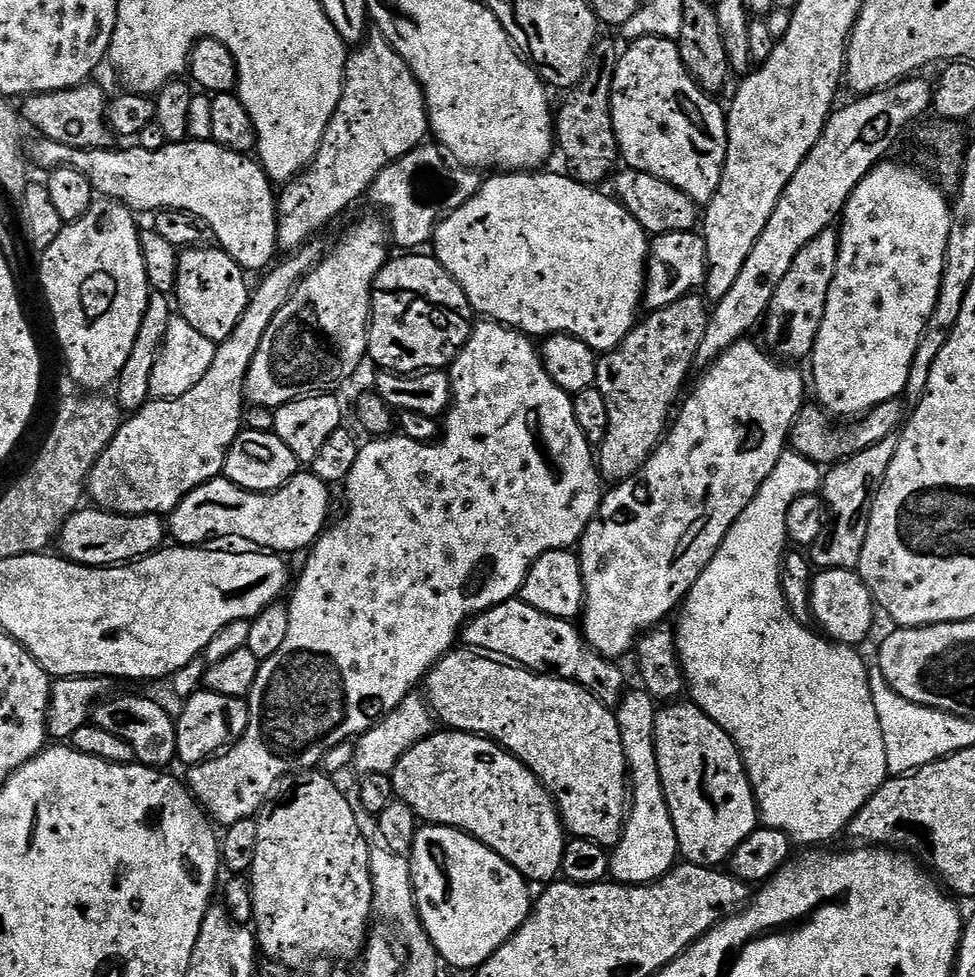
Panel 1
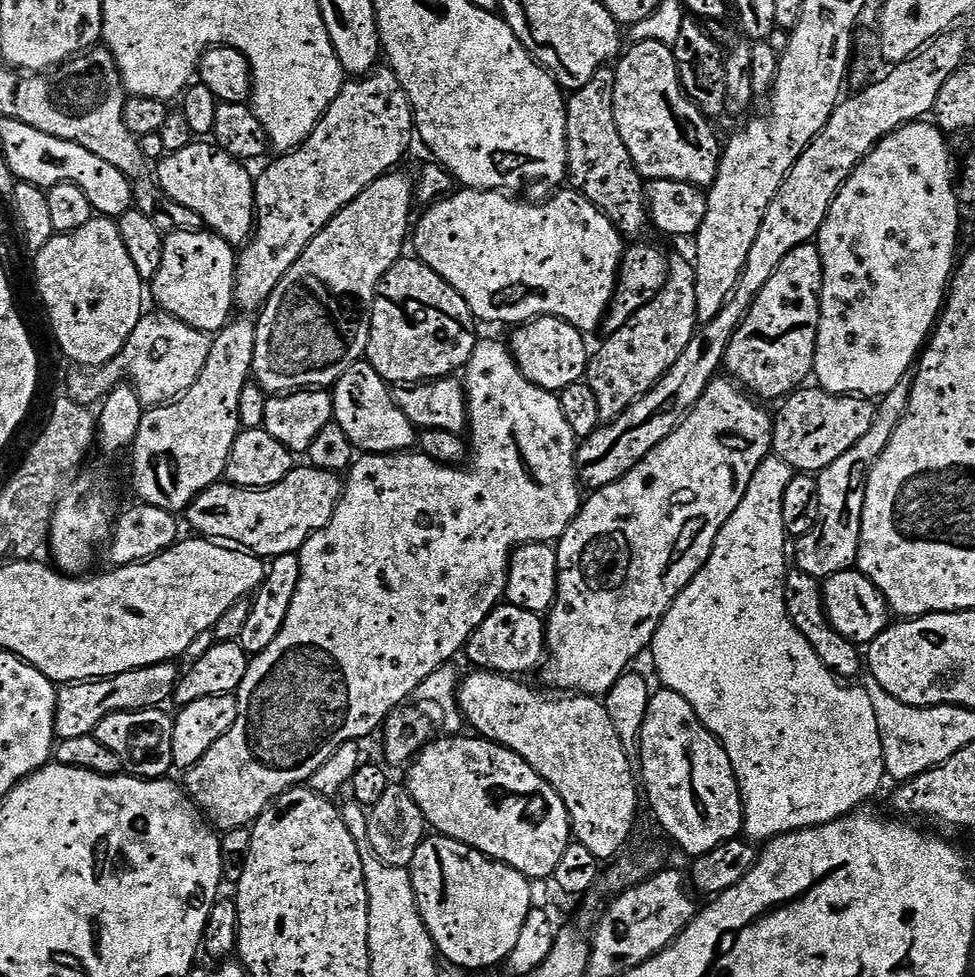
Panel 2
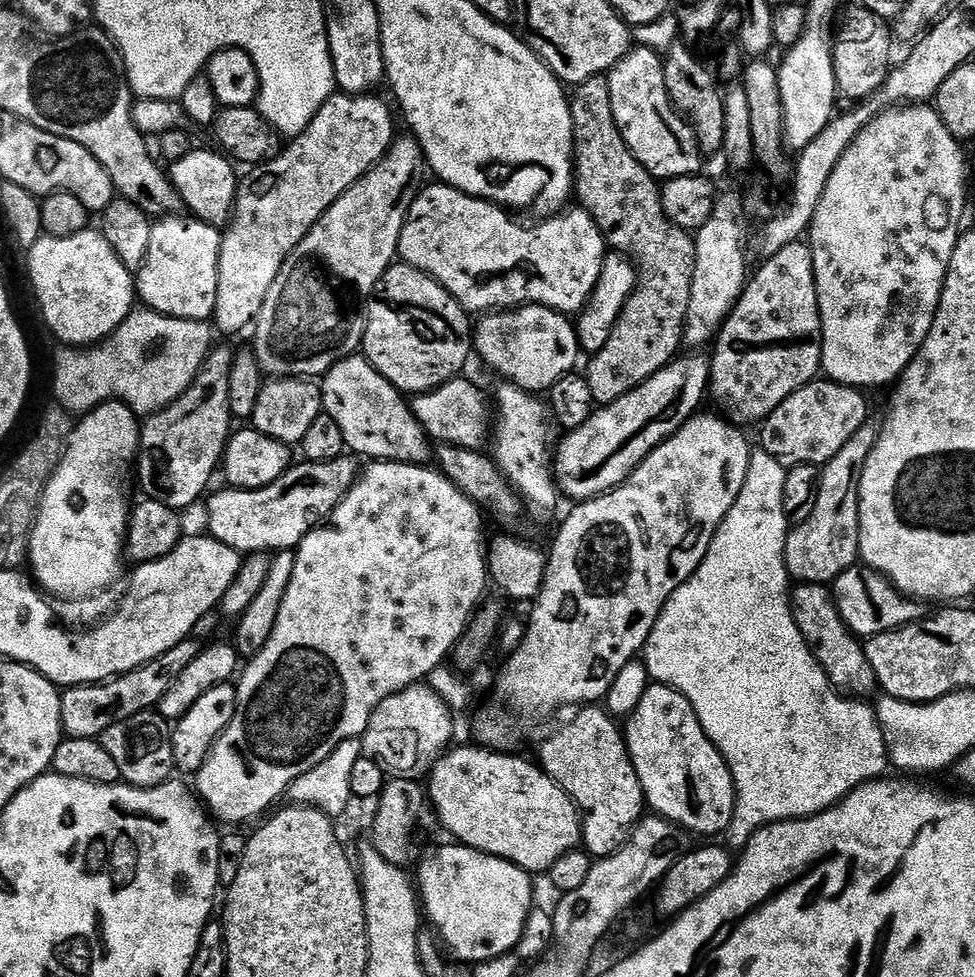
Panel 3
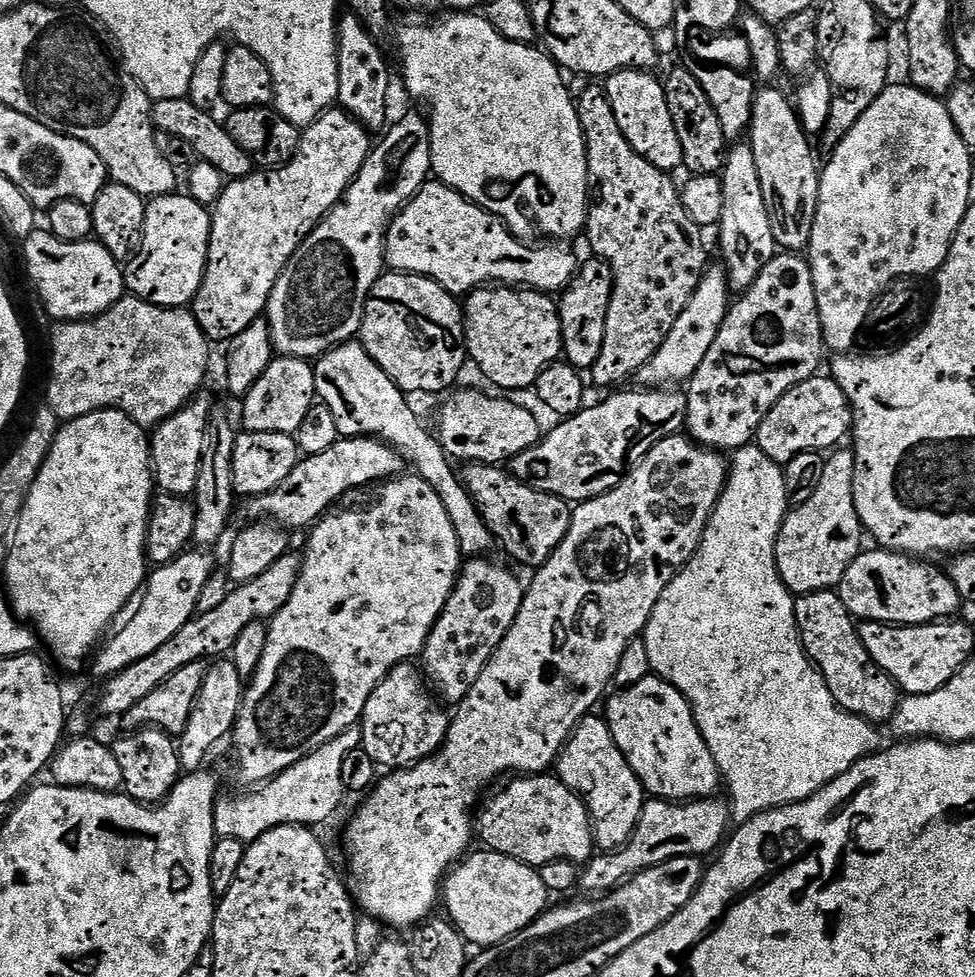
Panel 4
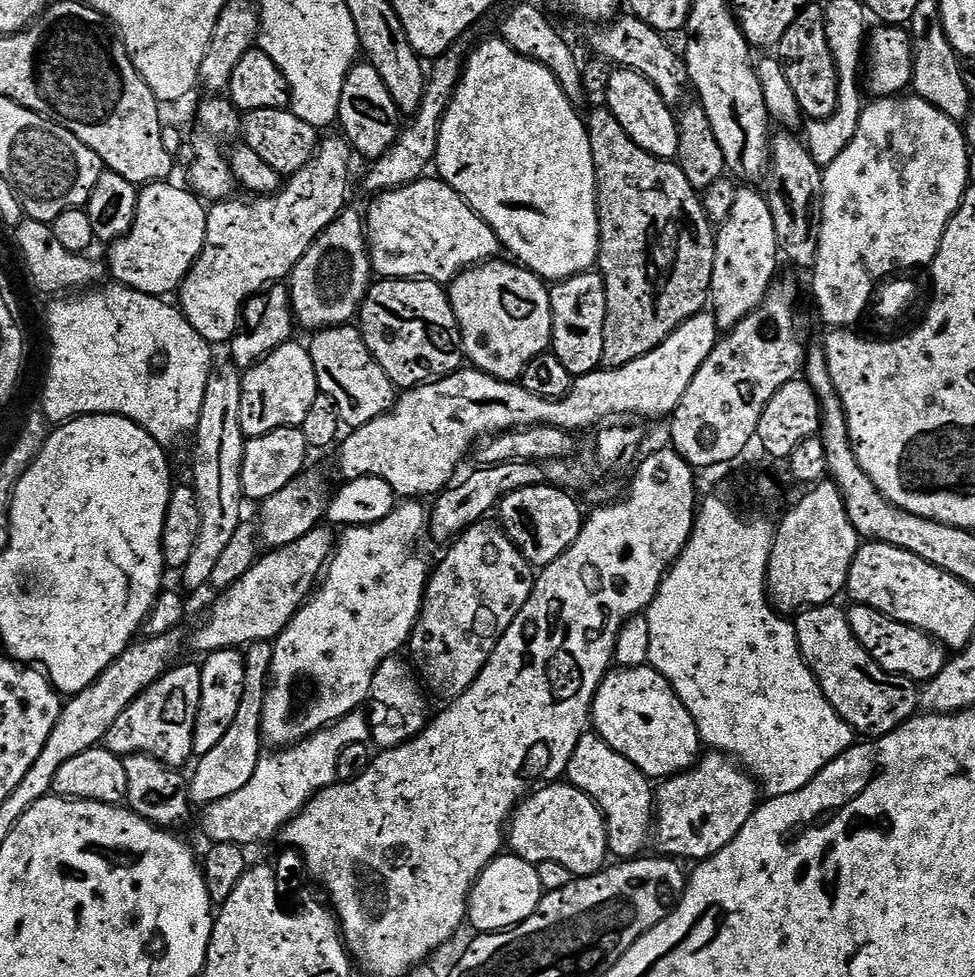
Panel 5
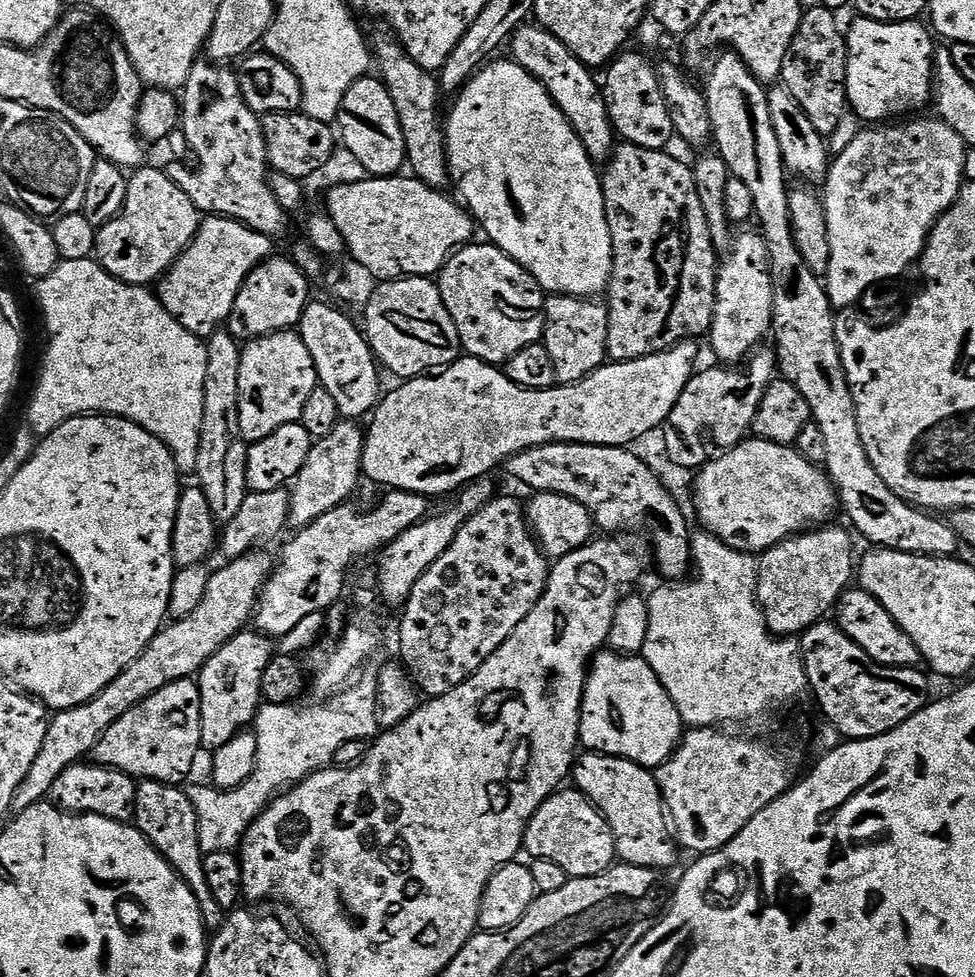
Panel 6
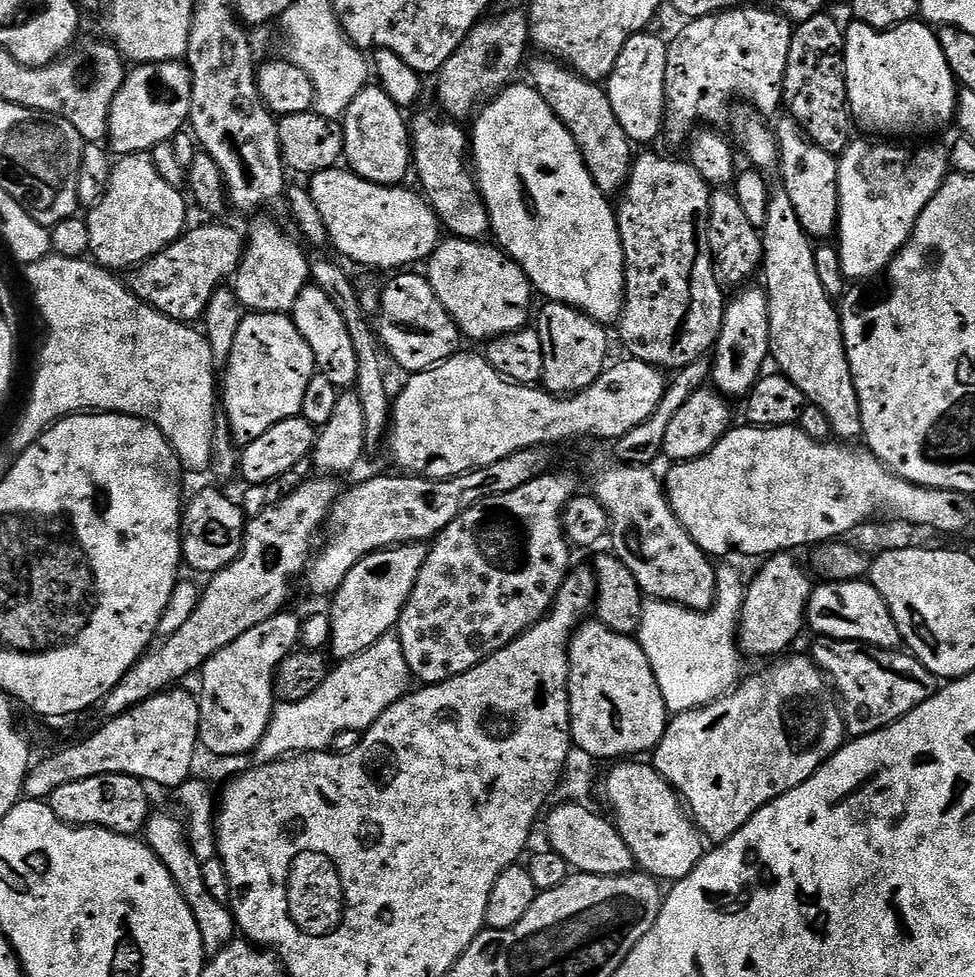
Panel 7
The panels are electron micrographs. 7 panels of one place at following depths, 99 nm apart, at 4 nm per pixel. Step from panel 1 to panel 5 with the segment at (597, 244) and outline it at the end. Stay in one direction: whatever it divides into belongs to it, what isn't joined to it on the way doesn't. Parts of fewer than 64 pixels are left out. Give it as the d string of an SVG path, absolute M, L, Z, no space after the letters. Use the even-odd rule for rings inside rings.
M421 178L413 184L379 193L373 199L376 201L366 208L368 257L377 277L390 280L435 280L437 284L447 286L458 273L501 255L502 245L492 227L449 184L439 178L428 179Z

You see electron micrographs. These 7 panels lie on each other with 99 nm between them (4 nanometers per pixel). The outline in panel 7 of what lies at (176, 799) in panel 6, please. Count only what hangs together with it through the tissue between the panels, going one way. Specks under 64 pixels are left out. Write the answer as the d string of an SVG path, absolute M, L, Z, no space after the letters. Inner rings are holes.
M149 811L148 820L144 823L142 839L160 859L162 866L170 870L170 878L174 878L182 898L186 898L186 906L190 906L194 914L194 922L198 922L198 934L202 934L205 957L211 958L226 950L226 946L230 946L238 936L236 920L232 917L232 910L227 904L214 902L214 898L206 894L206 882L202 879L200 869L202 862L192 853L192 848L188 845L188 833L181 817L179 820L168 812Z

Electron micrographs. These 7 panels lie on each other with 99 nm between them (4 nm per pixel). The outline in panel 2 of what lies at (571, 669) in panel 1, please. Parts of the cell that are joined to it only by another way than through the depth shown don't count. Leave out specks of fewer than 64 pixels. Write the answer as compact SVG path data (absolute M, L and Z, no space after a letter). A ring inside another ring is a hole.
M501 602L481 622L466 645L466 656L477 669L501 674L532 672L541 667L546 656L546 624L541 613L522 610L518 606Z

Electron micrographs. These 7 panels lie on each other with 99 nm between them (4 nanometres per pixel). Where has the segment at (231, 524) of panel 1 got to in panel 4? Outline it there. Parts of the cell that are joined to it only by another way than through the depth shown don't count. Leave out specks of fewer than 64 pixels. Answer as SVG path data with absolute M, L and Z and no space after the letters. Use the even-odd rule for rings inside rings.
M371 436L341 438L323 454L304 456L290 474L290 478L282 482L282 486L278 486L265 496L255 497L256 512L260 515L257 517L267 518L288 530L293 530L292 528L308 530L331 509L328 508L331 504L338 503L347 492L352 492L355 488L364 488L375 480L387 482L399 477L405 468L404 457L383 440Z

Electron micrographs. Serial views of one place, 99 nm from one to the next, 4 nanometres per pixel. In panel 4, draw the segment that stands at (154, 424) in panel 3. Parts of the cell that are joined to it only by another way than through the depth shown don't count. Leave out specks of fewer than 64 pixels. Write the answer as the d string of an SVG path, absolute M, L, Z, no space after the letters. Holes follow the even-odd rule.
M200 394L187 406L175 412L169 420L156 425L151 433L150 443L154 480L160 492L186 497L191 497L195 493L198 470L202 466L204 447L208 441L208 419L213 411L214 405L204 397L204 394Z

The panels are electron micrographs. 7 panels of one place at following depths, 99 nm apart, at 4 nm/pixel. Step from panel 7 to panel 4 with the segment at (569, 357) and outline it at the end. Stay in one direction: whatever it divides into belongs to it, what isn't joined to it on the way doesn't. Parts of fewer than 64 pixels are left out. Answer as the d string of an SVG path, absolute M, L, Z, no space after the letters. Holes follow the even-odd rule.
M588 258L579 265L576 279L563 289L558 300L560 329L562 330L562 356L567 363L581 370L590 370L602 354L602 338L606 334L606 310L610 306L614 278L612 268L605 260Z

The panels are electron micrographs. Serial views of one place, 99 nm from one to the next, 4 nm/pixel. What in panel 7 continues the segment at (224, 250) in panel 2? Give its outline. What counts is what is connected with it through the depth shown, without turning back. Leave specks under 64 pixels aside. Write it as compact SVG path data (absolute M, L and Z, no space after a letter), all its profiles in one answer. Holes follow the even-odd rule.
M143 152L119 157L106 194L98 203L91 205L89 212L92 213L87 213L91 259L106 269L131 270L163 248L169 248L186 231L189 201L181 189L170 186L162 178L156 169L157 161L152 158Z

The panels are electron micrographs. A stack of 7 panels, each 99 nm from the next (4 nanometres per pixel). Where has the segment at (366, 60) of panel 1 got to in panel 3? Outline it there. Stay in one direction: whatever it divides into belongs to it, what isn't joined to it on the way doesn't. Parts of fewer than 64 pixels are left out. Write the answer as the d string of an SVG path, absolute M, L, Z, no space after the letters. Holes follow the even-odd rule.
M333 94L322 110L318 110L308 129L289 143L292 144L289 148L287 145L276 159L255 165L249 171L252 173L237 183L236 203L220 238L218 294L212 315L217 333L240 332L243 328L253 327L256 315L266 302L266 294L270 294L270 286L274 286L274 278L278 278L286 258L298 242L306 238L318 218L322 218L322 214L326 214L326 210L334 206L334 202L338 202L338 198L342 198L354 182L362 179L383 158L393 139L392 112L376 94Z

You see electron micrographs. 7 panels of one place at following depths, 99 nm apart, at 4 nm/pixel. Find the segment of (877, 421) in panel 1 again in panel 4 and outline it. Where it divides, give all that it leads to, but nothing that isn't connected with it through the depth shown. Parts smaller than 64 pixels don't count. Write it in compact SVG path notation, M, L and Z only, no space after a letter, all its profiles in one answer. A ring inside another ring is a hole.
M817 374L811 376L806 382L798 382L790 391L782 394L782 398L778 398L776 405L762 418L754 437L754 443L757 448L762 450L762 454L766 454L766 458L770 458L775 464L783 466L803 452L824 454L843 445L840 443L846 440L851 430L852 407L842 390L842 386L838 386L838 382L833 380L831 375Z

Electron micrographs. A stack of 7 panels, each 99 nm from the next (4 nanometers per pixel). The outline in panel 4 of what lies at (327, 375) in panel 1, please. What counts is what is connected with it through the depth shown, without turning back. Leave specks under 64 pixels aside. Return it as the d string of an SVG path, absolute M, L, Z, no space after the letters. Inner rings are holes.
M408 112L394 124L383 133L385 136L381 140L375 141L362 170L358 170L342 199L300 243L270 294L266 319L272 334L272 347L279 355L312 362L331 348L355 341L360 335L364 304L386 268L384 239L388 227L392 225L392 219L416 197L420 187L429 183L432 176L432 129L429 121L425 117L423 120L416 112Z

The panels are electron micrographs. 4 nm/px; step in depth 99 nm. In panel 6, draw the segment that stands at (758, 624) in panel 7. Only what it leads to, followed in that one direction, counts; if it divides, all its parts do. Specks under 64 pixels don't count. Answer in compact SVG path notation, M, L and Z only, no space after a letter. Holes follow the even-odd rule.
M817 526L809 531L791 536L767 548L758 560L758 586L756 600L760 603L766 626L776 636L799 637L810 626L825 619L835 609L841 596L848 591L854 580L854 556L852 560L852 540L849 529Z

